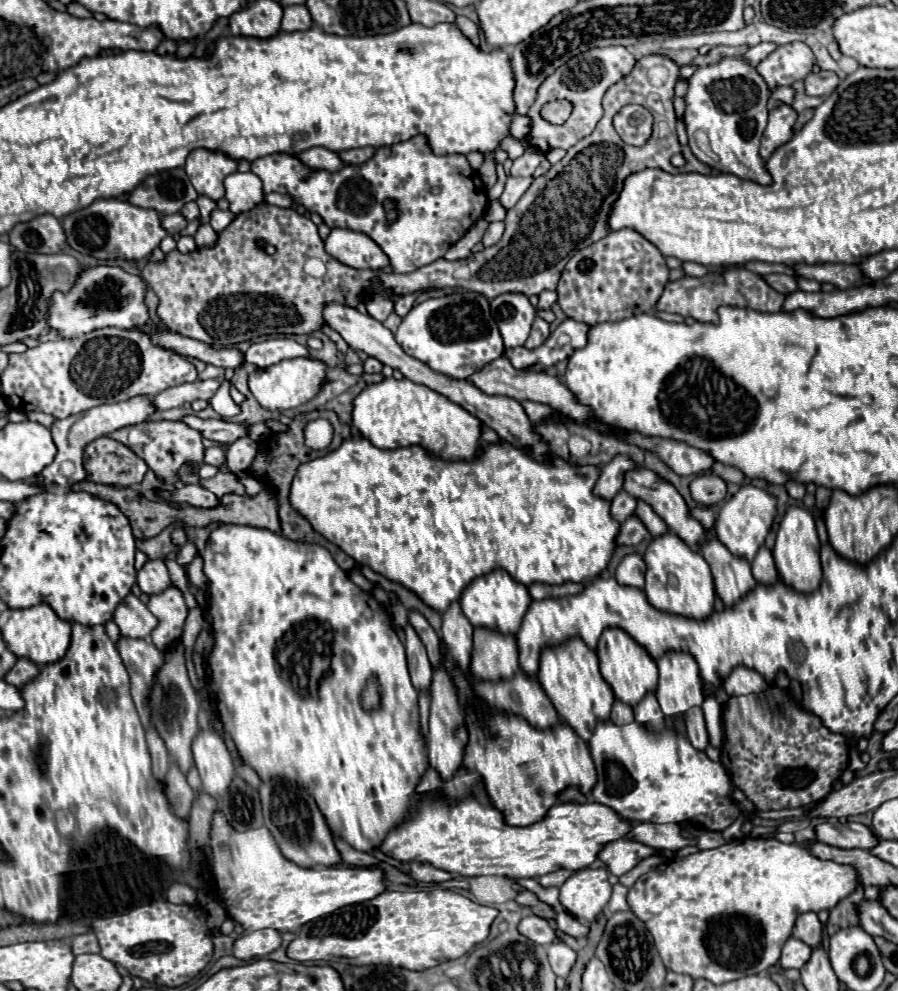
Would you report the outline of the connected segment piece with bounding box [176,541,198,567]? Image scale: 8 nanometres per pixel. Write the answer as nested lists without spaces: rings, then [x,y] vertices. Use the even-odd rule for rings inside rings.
[[[188,541],[182,549],[180,549],[180,553],[178,553],[178,557],[176,557],[176,561],[184,567],[184,565],[188,565],[192,559],[194,559],[194,555],[198,553],[198,549],[196,549],[196,543],[194,541]]]

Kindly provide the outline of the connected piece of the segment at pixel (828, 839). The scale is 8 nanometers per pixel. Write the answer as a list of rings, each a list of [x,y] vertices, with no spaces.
[[[820,823],[816,825],[818,841],[838,849],[874,849],[878,837],[862,823]]]

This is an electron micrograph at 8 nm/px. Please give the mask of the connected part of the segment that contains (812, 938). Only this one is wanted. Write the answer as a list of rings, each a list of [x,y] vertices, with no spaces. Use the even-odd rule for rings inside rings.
[[[802,913],[802,915],[798,915],[792,935],[796,939],[802,939],[810,947],[816,947],[822,941],[822,923],[818,921],[816,913]]]

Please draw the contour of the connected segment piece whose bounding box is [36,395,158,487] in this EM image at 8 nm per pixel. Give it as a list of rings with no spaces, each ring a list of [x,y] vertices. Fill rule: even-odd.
[[[138,395],[138,397],[132,397],[128,401],[120,401],[120,403],[110,403],[110,405],[100,405],[96,409],[88,409],[84,413],[78,413],[76,417],[66,417],[66,419],[56,419],[54,425],[52,425],[52,437],[54,437],[54,443],[58,447],[58,453],[52,461],[52,465],[48,465],[48,469],[44,469],[44,473],[40,473],[40,477],[36,481],[48,481],[48,485],[60,485],[60,487],[70,487],[74,483],[80,483],[80,481],[86,481],[88,477],[88,471],[84,467],[84,447],[88,443],[92,443],[94,439],[98,437],[104,437],[116,429],[122,429],[122,427],[128,427],[128,425],[140,425],[144,421],[148,421],[150,415],[154,415],[158,409],[154,405],[154,399],[152,397],[144,397],[144,395]],[[64,461],[72,461],[74,463],[74,473],[72,475],[62,475],[60,471],[60,465]]]

